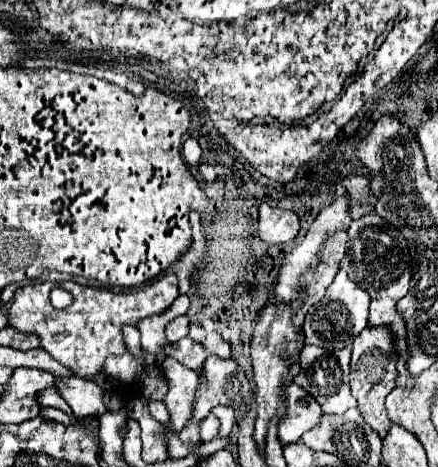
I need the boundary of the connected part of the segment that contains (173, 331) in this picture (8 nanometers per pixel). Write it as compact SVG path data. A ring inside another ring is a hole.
M181 315L177 319L173 319L169 323L169 327L165 327L165 337L169 339L169 343L177 343L181 337L185 337L189 331L189 319L187 315Z

